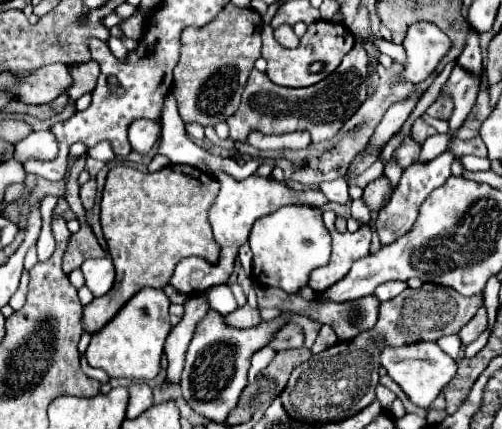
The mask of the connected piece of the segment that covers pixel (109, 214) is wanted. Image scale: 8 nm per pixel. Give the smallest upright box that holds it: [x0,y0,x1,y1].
[83,166,219,334]

